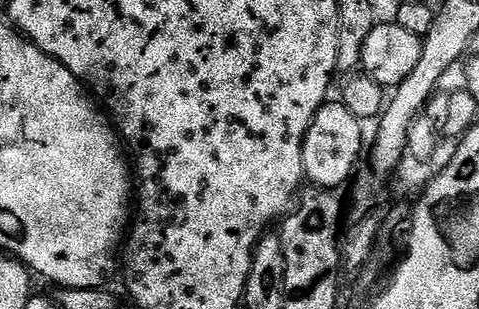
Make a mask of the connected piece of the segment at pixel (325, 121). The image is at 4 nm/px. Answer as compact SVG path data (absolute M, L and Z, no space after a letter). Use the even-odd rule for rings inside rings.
M326 100L325 104L319 107L311 127L307 127L307 135L303 139L304 180L318 189L340 190L340 185L352 175L357 160L360 157L362 160L367 137L365 141L361 129L363 129L363 122L355 115L351 115L351 111L347 111L344 101ZM361 148L363 148L362 153Z

